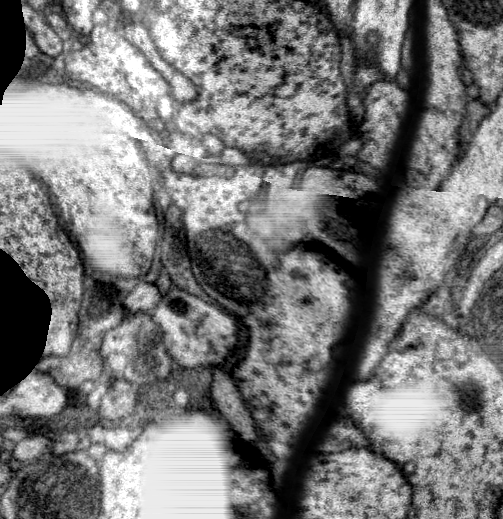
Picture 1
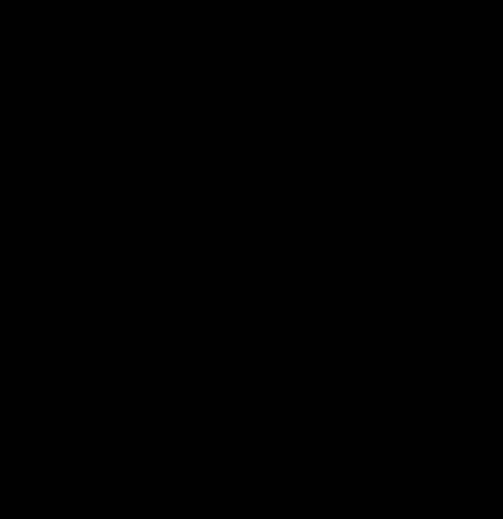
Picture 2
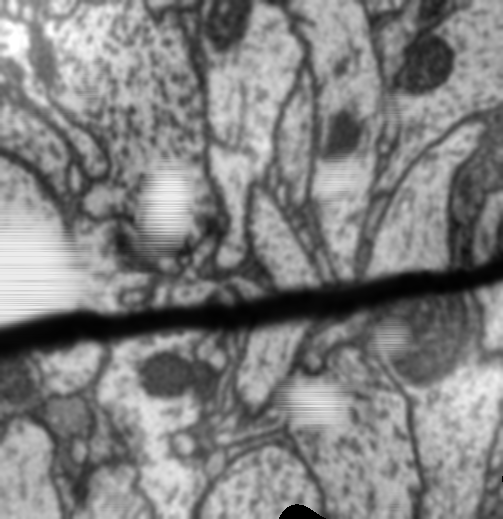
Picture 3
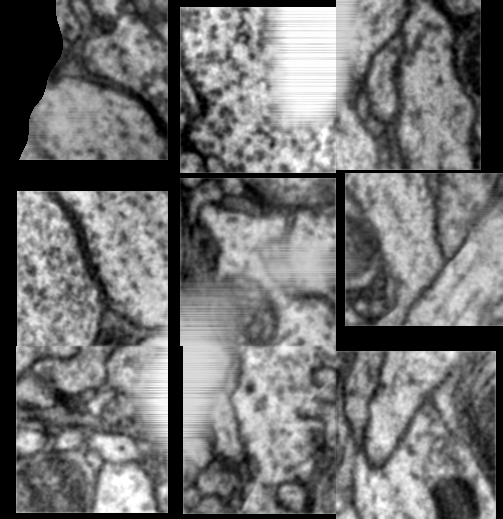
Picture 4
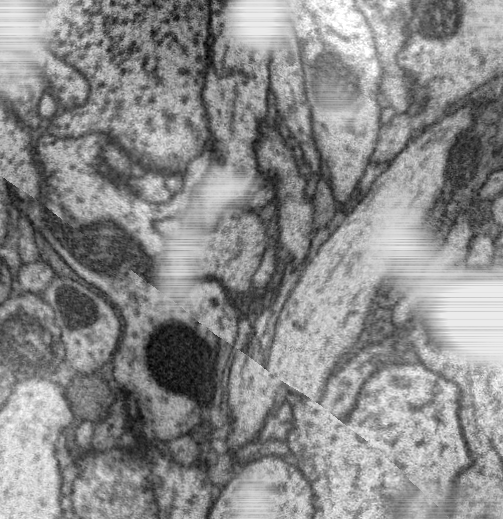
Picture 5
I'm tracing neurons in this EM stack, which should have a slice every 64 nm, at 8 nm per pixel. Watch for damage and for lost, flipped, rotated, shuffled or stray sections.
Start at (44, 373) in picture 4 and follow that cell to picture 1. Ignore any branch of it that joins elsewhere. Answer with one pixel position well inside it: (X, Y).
(99, 312)

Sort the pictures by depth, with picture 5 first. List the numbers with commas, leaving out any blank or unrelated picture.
5, 3, 1, 4

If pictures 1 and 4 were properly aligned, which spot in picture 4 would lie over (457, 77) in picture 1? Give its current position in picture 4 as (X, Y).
(469, 147)

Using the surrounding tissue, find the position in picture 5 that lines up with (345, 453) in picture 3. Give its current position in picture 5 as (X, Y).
(341, 444)

